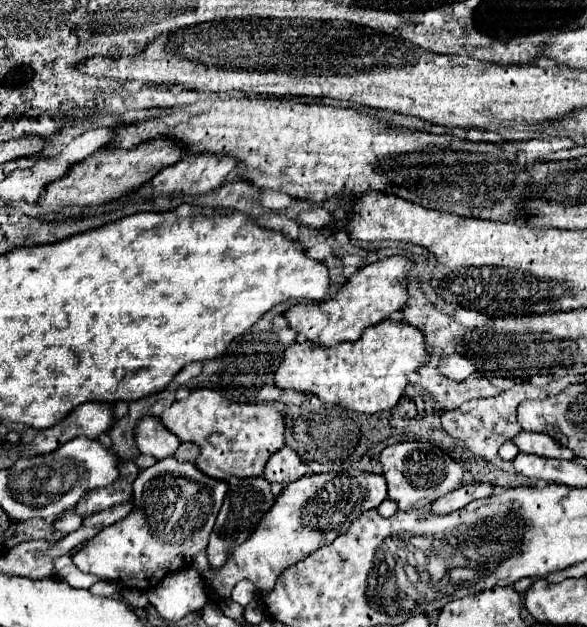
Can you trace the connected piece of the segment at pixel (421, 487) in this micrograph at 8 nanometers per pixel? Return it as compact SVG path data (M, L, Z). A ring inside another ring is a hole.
M429 442L391 444L381 452L381 464L389 488L389 498L395 500L399 504L399 510L403 512L429 506L441 494L459 488L463 478L463 468L453 458L449 458L441 448Z

